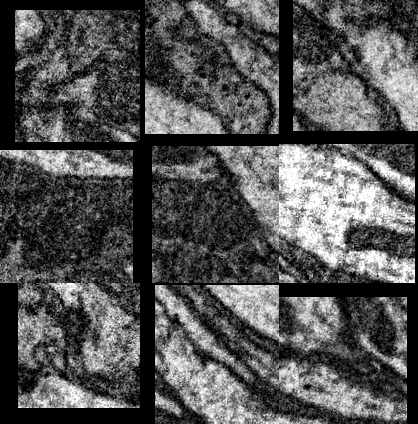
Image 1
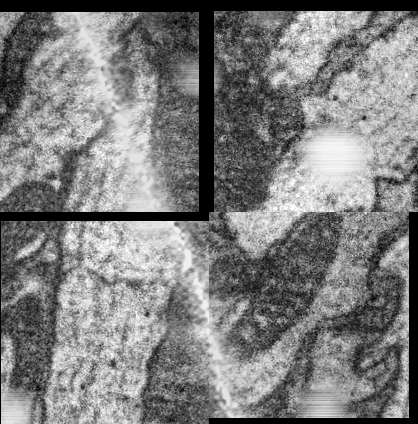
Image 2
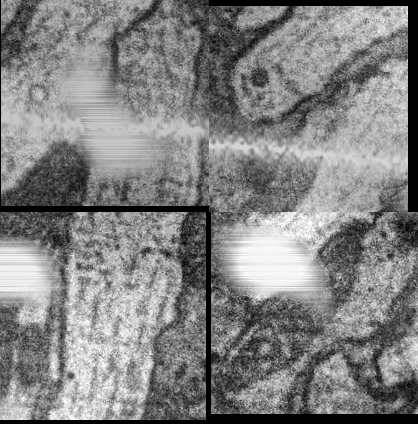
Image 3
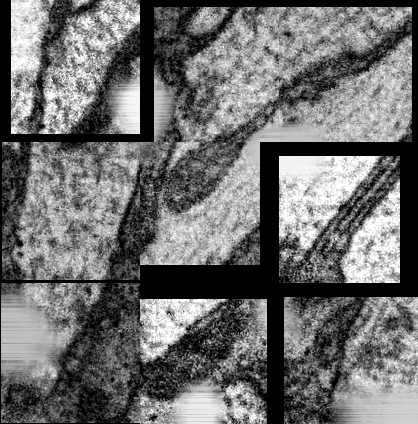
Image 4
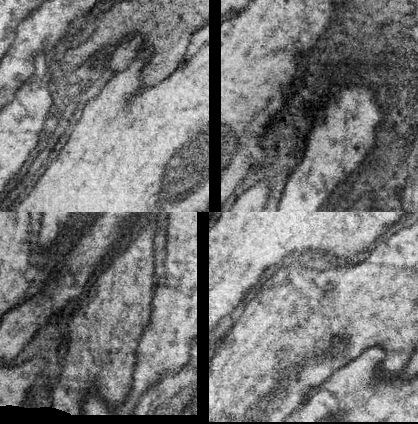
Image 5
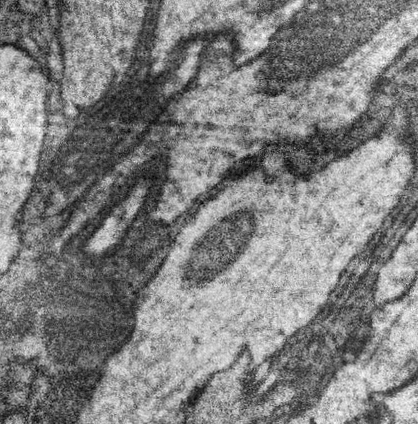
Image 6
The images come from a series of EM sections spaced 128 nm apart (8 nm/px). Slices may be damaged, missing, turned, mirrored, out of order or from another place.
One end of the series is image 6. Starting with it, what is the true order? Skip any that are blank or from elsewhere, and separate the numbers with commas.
6, 5, 4, 3, 2, 1

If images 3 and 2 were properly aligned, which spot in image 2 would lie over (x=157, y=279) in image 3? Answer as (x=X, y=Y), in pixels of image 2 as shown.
(x=142, y=307)

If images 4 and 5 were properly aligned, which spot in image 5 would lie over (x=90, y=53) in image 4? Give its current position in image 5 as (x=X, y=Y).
(x=104, y=297)

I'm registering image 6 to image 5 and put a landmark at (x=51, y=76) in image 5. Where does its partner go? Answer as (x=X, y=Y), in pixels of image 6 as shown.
(x=378, y=312)

